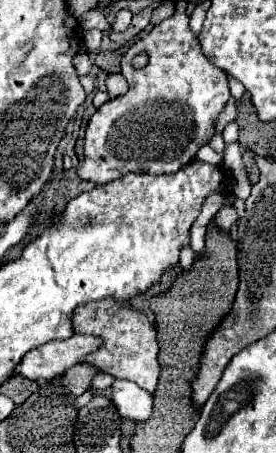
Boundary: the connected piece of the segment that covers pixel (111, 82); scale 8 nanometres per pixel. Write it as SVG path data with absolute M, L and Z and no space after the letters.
M108 74L106 88L108 88L110 98L118 98L118 96L124 96L128 92L128 84L126 84L122 74Z

